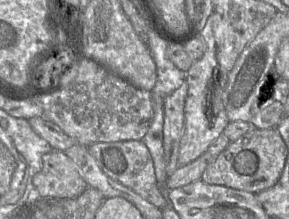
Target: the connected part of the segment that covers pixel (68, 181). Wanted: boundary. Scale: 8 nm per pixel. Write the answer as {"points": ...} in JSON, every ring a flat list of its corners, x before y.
{"points":[[51,150,43,155,42,169,33,177,39,197,75,198,87,187,79,168,64,151]]}

